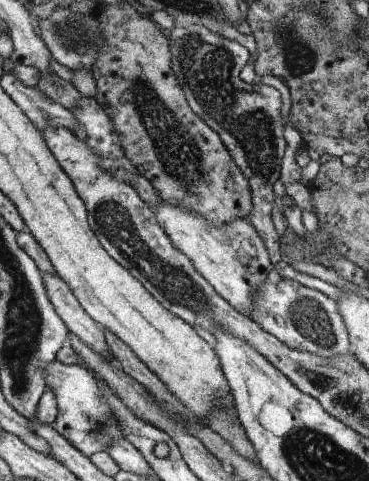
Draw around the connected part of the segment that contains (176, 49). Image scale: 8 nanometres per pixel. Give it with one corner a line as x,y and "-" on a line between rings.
203,23
187,26
175,25
167,32
167,37
171,53
171,66
189,106
211,130
214,130
219,135
225,148
229,151
233,162
239,167
239,170
241,170
249,183
252,192
253,208
248,214
247,220
256,228
257,234
263,239
275,270
277,270
283,279
296,280
303,284
303,286
321,291
324,295
337,302
344,295
343,289
326,283
312,275
295,271
289,262
284,260
280,252
280,236
277,230
275,230
273,221
271,221
271,209
275,203
278,203
280,195
273,189
273,184
280,178
282,158
286,151
286,142
283,137
284,122
280,114
281,93
270,85
263,85
262,83
249,84
241,80
239,72
247,64
250,52
243,44
219,35
218,32
216,33
214,30
208,29

